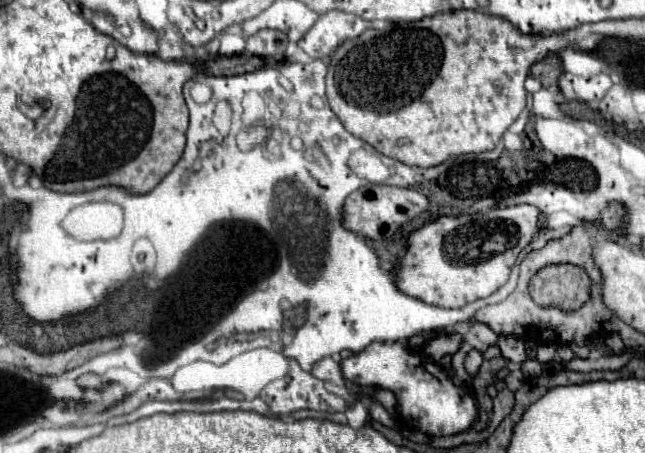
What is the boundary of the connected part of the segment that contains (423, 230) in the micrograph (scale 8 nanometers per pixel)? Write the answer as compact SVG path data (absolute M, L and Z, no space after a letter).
M529 204L457 218L439 216L409 234L395 284L403 294L439 308L461 308L477 298L487 298L507 282L519 252L539 232L539 218L539 210Z

